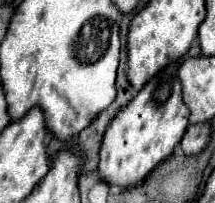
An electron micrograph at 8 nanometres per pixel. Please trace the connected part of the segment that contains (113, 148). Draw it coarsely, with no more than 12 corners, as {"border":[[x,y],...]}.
{"border":[[176,65],[106,127],[98,173],[134,187],[188,127]]}

